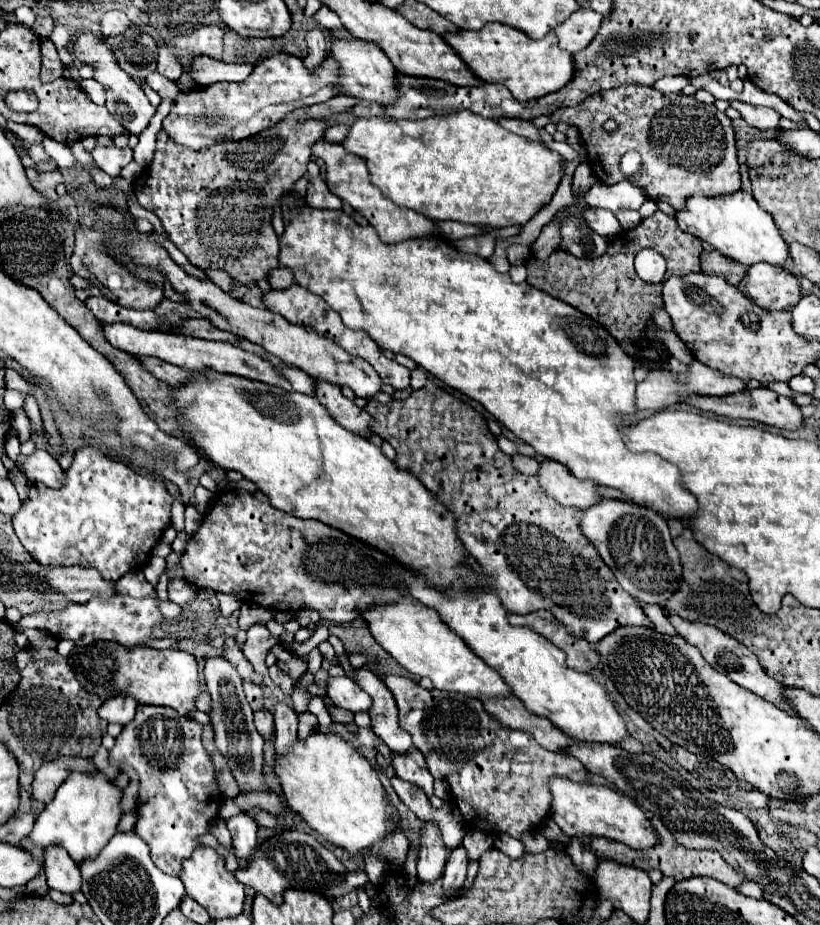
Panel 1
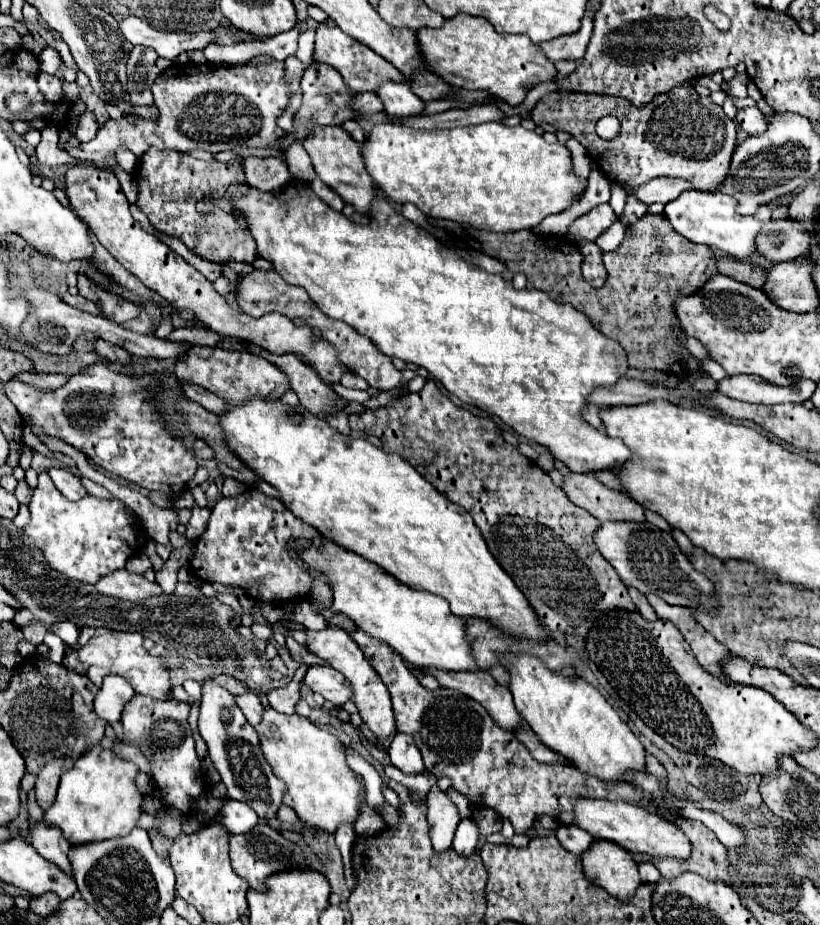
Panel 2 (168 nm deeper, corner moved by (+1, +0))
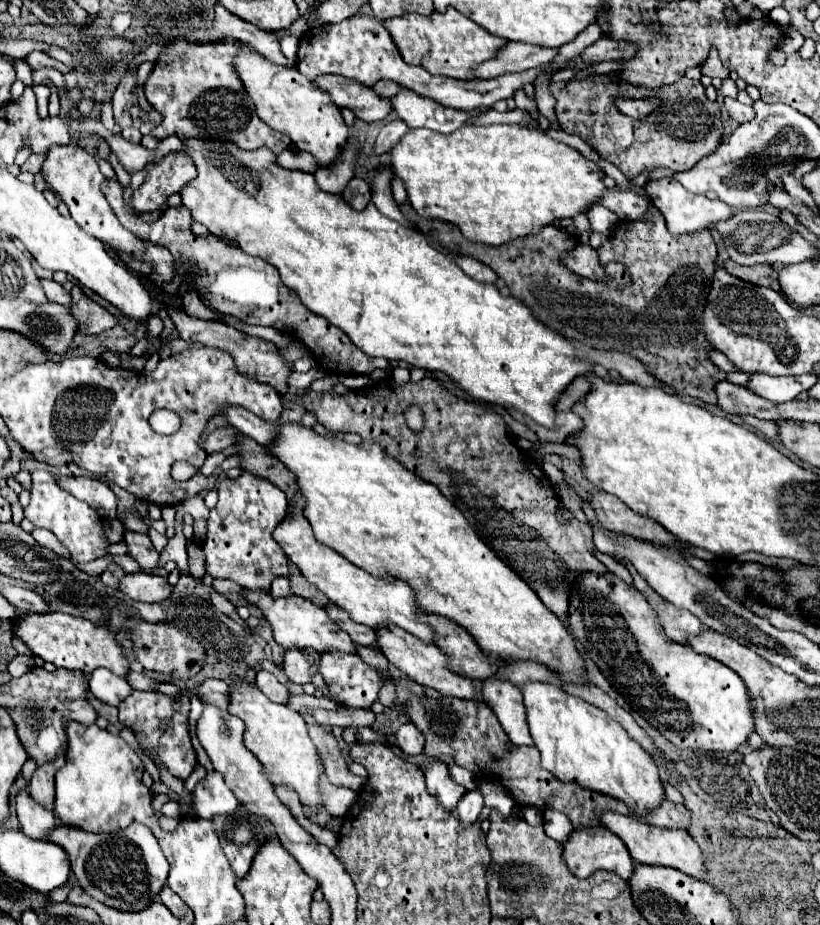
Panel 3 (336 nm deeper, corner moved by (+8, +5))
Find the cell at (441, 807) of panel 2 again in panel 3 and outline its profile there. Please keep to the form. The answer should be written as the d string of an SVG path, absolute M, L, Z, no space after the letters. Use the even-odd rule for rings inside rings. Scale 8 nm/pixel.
M444 762L430 764L428 774L426 774L426 788L428 788L428 794L432 794L446 812L456 810L458 800L466 792L462 786L452 782L452 778L448 774L448 766Z

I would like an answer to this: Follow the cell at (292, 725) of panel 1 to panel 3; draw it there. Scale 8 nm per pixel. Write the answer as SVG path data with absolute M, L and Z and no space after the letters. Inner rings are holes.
M264 670L258 672L258 674L256 674L256 686L258 686L260 692L262 692L266 698L270 698L272 702L288 704L288 700L290 700L288 688L286 688L284 684L280 684L280 682L276 680L276 676L270 674L270 672L264 672Z

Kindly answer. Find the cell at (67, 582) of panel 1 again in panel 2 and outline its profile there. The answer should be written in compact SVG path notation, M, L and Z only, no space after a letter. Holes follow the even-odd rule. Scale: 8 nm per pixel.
M115 571L107 577L101 577L99 583L95 583L95 589L101 595L127 599L127 601L141 601L153 595L161 595L163 589L159 589L157 583L149 583L143 575L135 575L129 571Z

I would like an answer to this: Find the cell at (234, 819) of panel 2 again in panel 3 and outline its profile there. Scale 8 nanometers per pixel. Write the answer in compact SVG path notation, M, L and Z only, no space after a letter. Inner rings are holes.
M218 772L206 774L206 778L194 788L194 814L200 818L214 818L220 814L234 814L238 810L238 800L226 786Z

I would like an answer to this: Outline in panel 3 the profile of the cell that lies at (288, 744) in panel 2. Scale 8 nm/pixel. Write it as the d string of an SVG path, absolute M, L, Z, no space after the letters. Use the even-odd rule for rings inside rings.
M232 684L232 708L228 710L244 720L244 744L262 762L272 784L294 788L300 796L302 806L320 810L324 806L324 800L318 790L318 780L324 768L318 760L316 746L308 736L308 724L304 722L304 718L284 704L270 702L256 686L248 684Z

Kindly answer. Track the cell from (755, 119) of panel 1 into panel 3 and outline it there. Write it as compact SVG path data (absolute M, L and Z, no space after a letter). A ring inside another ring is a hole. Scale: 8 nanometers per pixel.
M726 98L726 100L724 100L724 108L726 108L726 112L730 114L730 118L734 118L734 120L740 122L740 124L744 124L744 122L748 122L748 120L754 118L752 106L746 106L746 104L738 102L736 98Z

